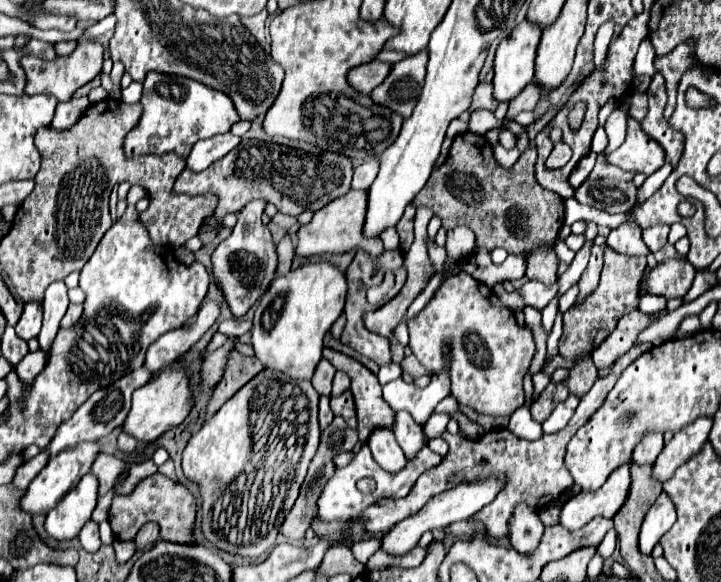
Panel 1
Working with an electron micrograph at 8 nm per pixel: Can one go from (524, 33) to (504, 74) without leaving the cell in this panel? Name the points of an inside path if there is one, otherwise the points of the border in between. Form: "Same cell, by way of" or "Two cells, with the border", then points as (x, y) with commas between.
Same cell, by way of (514, 54)

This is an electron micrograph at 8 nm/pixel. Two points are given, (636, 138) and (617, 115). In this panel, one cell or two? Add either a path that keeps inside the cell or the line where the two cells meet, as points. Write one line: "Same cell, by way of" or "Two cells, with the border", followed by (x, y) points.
Two cells, with the border (605, 156), (617, 150), (617, 148), (619, 148), (619, 146), (621, 146), (621, 144), (625, 142), (625, 138), (627, 136), (628, 117)

